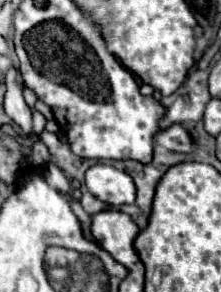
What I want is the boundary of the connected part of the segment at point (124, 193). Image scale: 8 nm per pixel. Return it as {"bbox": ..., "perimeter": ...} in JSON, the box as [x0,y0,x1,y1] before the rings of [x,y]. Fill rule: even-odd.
{"bbox":[85,164,135,206],"perimeter":[[[109,164],[91,166],[85,174],[85,182],[89,192],[107,204],[121,206],[133,202],[133,194],[135,194],[133,178],[129,178],[129,174]]]}

